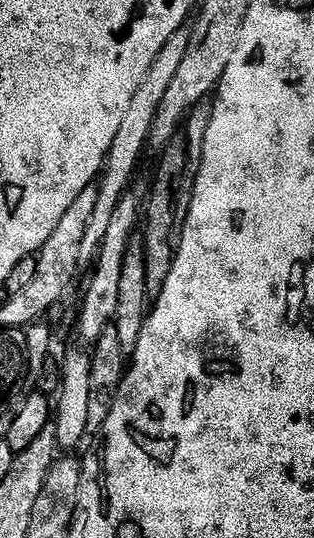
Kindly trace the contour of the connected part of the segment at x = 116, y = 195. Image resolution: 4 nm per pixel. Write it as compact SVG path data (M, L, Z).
M183 28L175 32L172 40L168 40L168 44L164 44L164 48L160 48L160 56L156 56L152 68L148 68L148 76L144 76L140 88L136 88L136 96L132 96L132 105L128 108L128 112L124 112L124 120L120 120L120 132L116 132L116 140L112 140L112 148L106 154L105 167L96 182L98 188L96 208L93 209L92 216L88 219L88 228L84 231L84 240L80 244L80 262L82 264L93 263L97 258L100 244L108 233L113 214L116 213L116 204L120 204L122 197L131 189L130 181L133 180L134 173L138 170L138 161L142 158L142 152L148 148L152 120L156 120L160 100L164 100L172 79L180 69L180 63L184 60L185 53L188 52L189 43L190 30Z

